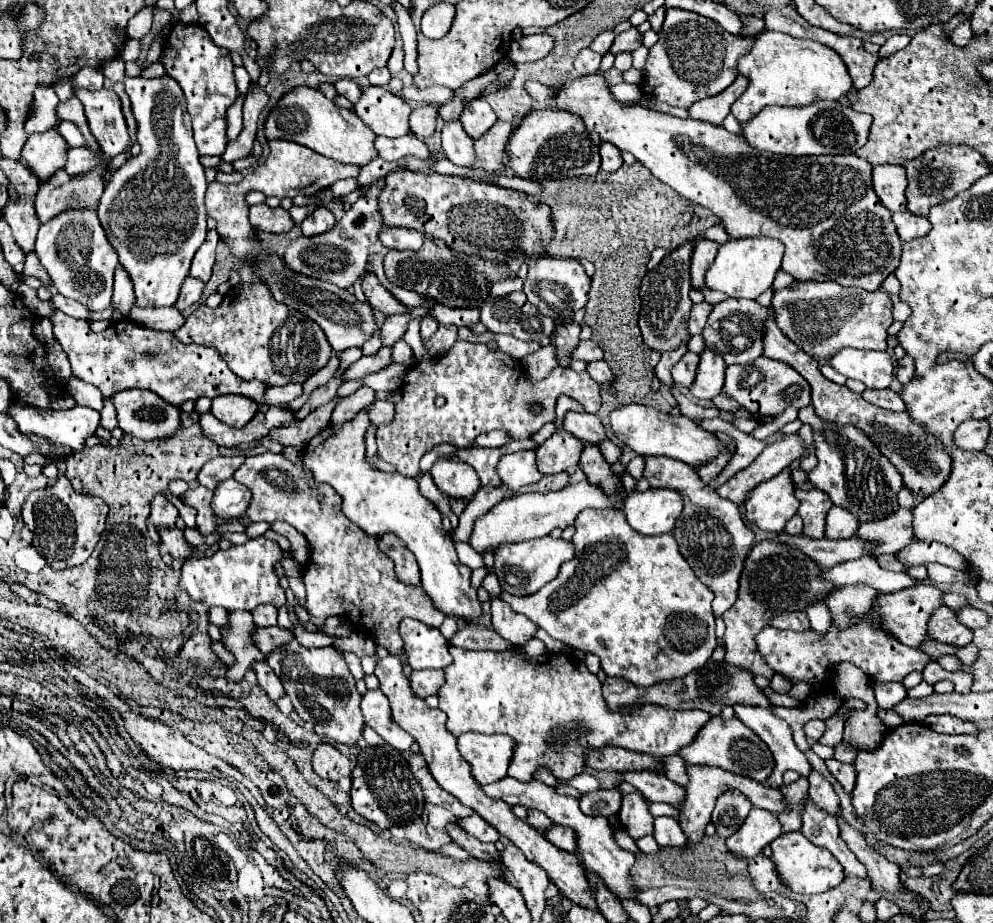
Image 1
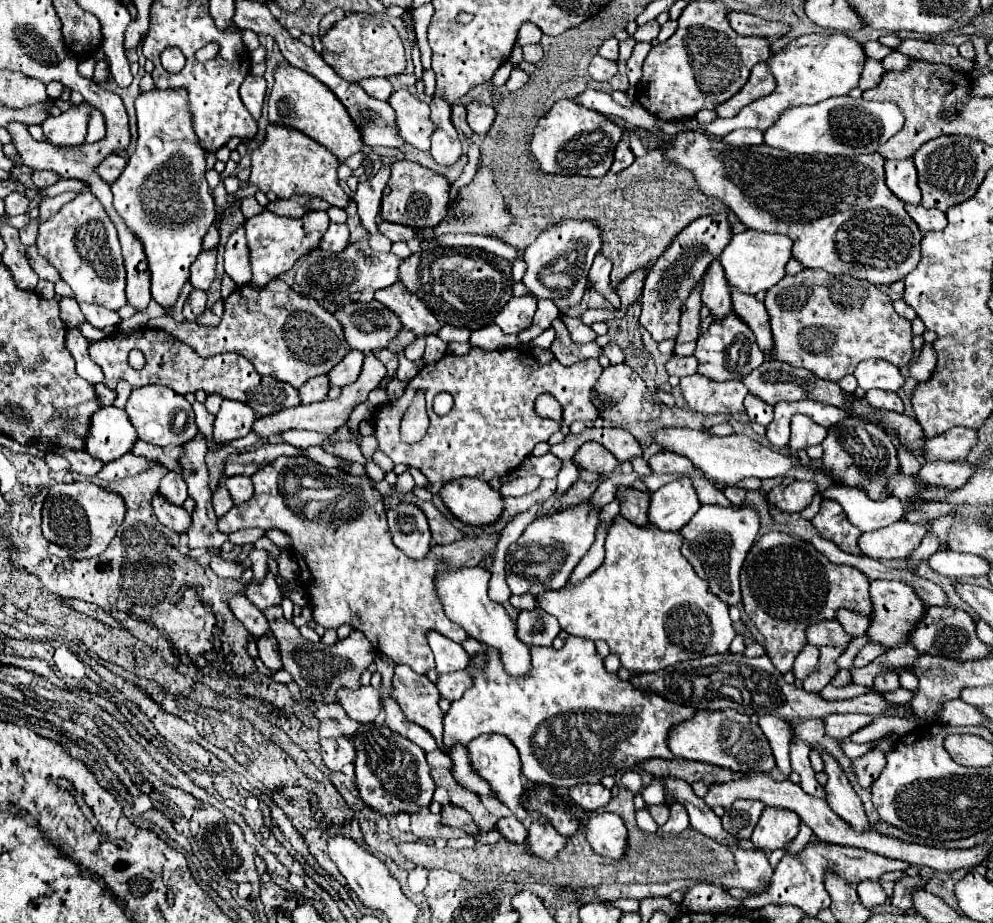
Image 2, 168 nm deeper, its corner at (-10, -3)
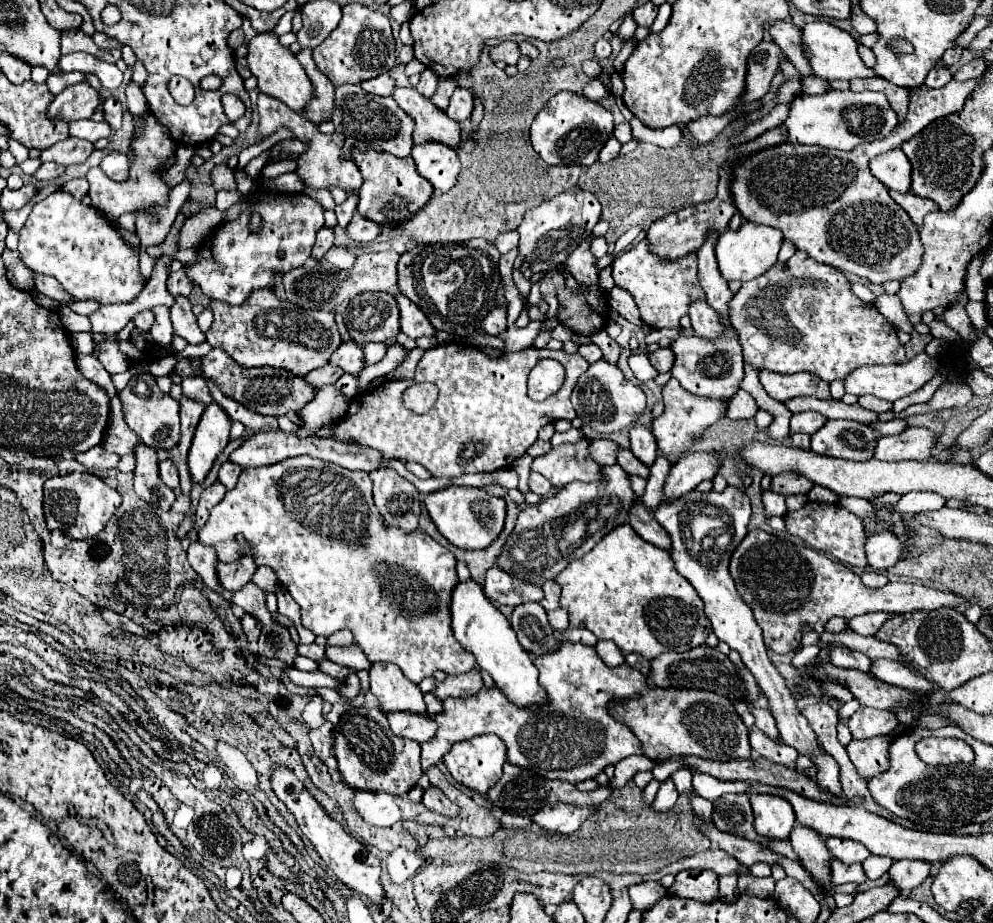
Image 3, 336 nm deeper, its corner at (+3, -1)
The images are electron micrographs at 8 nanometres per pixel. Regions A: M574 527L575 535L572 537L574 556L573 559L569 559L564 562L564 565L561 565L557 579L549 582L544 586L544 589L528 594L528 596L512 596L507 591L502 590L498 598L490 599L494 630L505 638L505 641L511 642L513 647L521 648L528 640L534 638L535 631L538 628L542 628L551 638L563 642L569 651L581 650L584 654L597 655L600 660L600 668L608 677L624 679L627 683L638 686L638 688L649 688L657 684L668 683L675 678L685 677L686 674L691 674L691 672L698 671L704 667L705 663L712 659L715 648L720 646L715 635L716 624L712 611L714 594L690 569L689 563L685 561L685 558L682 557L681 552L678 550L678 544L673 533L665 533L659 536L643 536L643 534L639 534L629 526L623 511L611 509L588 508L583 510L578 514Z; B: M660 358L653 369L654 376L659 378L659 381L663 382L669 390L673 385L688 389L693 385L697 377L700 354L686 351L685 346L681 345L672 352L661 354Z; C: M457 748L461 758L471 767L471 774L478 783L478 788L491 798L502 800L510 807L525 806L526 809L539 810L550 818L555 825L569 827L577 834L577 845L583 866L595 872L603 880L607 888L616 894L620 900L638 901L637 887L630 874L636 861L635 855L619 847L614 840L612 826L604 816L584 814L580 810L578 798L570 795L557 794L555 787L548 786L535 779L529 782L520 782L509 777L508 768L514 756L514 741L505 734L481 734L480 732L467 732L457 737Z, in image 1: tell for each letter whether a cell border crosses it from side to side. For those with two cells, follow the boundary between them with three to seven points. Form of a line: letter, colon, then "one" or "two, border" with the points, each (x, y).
A: two, border (497, 598), (504, 601), (514, 611), (528, 617), (538, 627)
B: two, border (685, 350), (683, 355), (670, 369), (671, 379), (674, 384)
C: two, border (507, 775), (497, 781), (478, 785)

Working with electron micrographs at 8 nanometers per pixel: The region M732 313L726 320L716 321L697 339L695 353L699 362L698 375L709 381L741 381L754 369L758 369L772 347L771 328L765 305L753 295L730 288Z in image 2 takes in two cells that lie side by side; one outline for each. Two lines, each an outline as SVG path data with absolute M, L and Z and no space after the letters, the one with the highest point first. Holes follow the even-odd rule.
M730 288L732 312L746 323L756 337L759 349L768 354L772 347L771 328L765 305L753 295L742 293L737 288Z
M734 312L730 313L726 320L716 321L709 325L708 329L697 339L695 353L692 354L699 362L698 375L702 375L709 381L741 381L754 369L758 369L765 358L763 350L759 349L757 340L749 326L741 321Z

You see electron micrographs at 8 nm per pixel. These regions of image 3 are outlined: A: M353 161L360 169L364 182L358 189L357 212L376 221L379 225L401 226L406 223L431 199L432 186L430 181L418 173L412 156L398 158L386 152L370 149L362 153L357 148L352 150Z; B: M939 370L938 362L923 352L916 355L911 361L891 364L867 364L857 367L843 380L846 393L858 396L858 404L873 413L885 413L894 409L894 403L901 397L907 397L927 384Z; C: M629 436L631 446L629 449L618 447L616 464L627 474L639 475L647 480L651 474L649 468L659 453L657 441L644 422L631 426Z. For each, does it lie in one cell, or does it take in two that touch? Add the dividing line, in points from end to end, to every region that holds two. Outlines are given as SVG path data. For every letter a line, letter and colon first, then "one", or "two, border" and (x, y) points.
A: one
B: two, border (859, 398), (863, 394), (873, 394), (890, 400), (893, 403)
C: two, border (628, 450), (638, 459), (648, 468)

